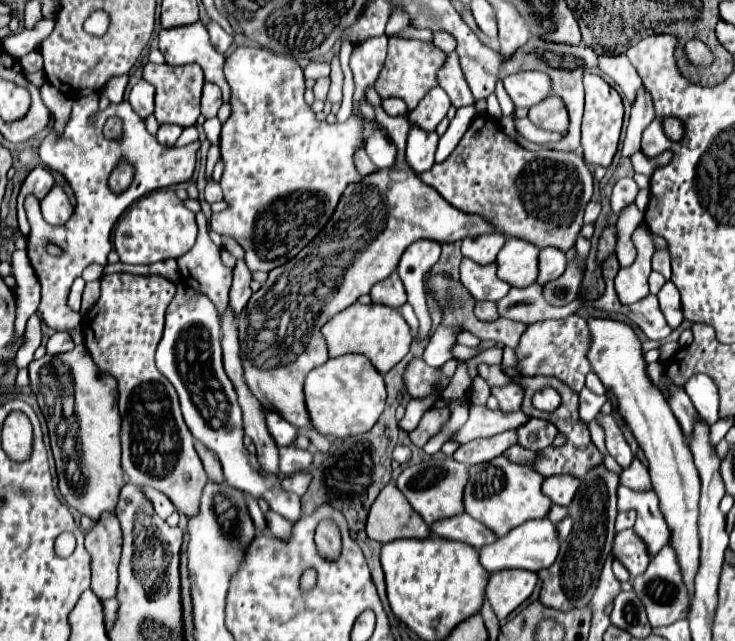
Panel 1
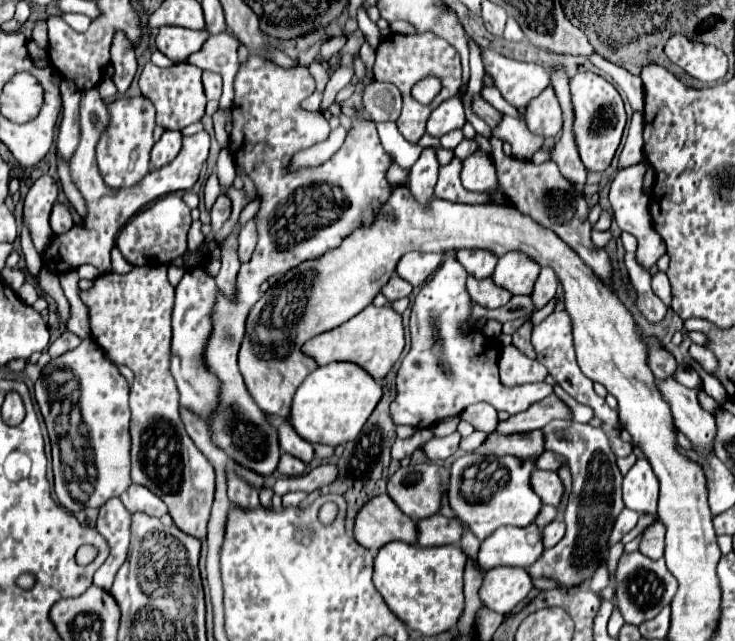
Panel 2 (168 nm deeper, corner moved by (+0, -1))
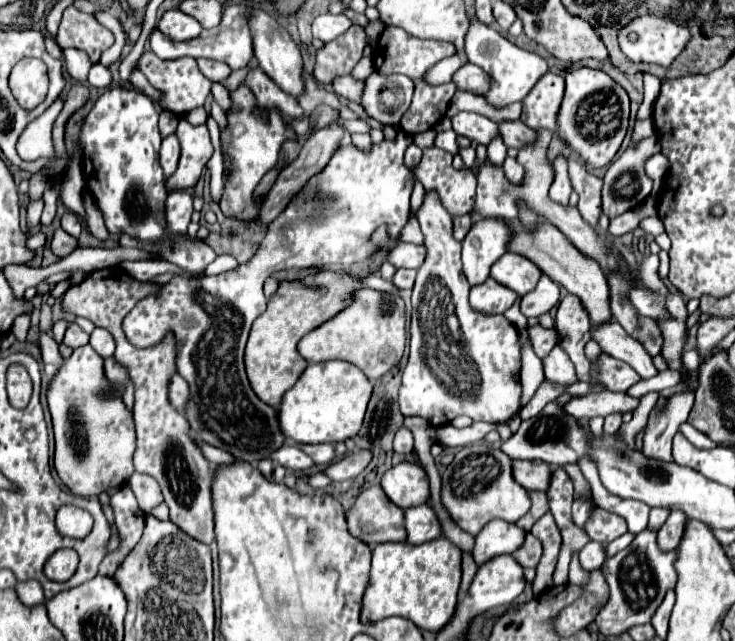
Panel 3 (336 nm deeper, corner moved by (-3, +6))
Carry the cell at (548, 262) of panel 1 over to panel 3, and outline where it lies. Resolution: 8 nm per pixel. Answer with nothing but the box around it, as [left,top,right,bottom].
[520,274,560,316]

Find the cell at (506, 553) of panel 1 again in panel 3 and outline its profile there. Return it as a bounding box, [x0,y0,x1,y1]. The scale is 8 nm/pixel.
[472,520,526,566]

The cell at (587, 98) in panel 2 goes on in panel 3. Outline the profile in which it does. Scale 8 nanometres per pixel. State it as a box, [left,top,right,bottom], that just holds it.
[558,68,630,168]

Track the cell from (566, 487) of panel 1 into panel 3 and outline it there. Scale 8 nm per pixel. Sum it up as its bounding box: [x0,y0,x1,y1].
[512,460,550,490]

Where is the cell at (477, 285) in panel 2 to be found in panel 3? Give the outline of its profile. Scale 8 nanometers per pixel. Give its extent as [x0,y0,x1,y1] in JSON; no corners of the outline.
[470,278,518,314]

